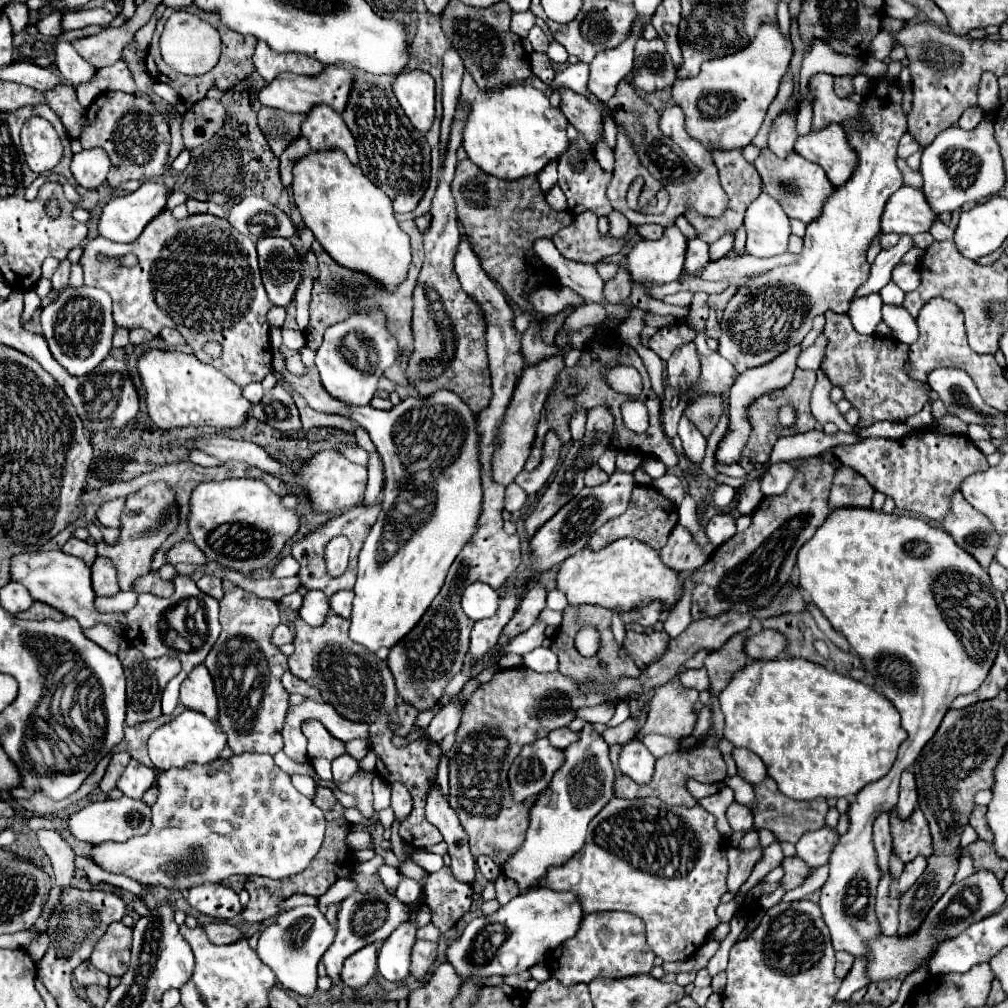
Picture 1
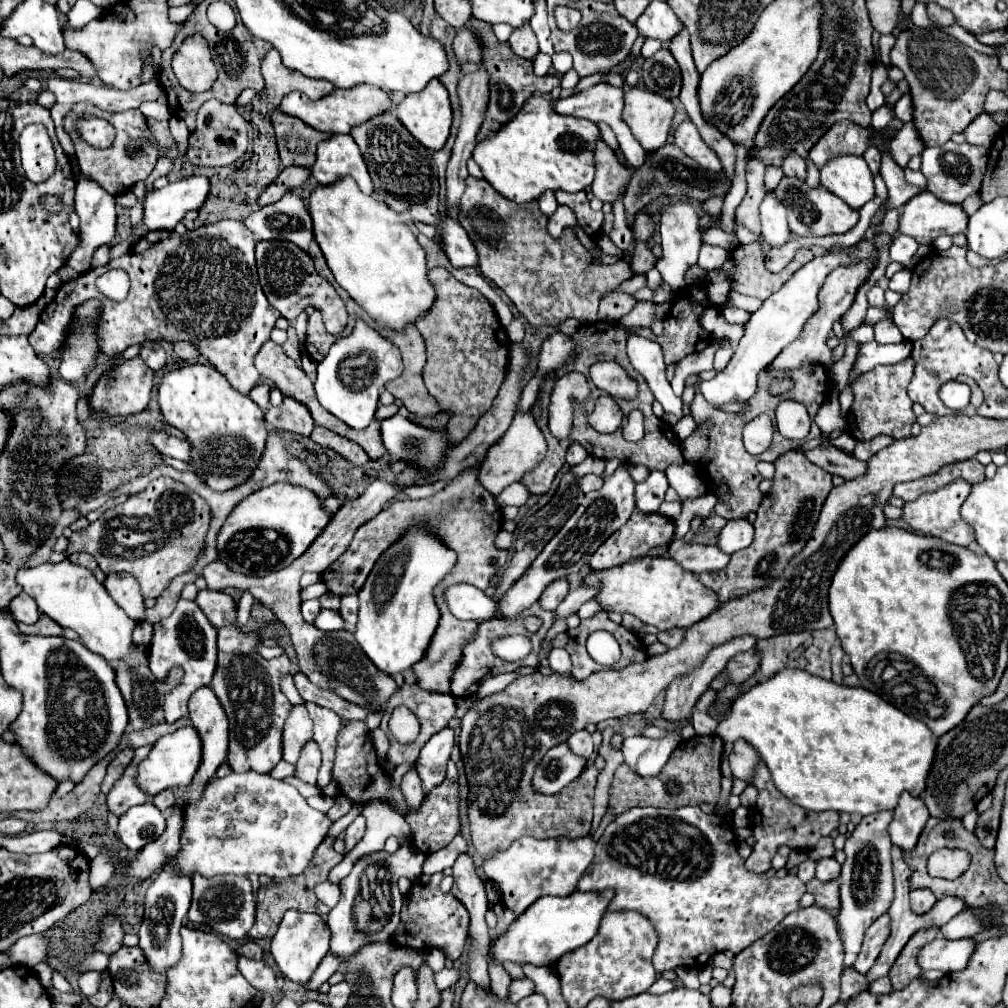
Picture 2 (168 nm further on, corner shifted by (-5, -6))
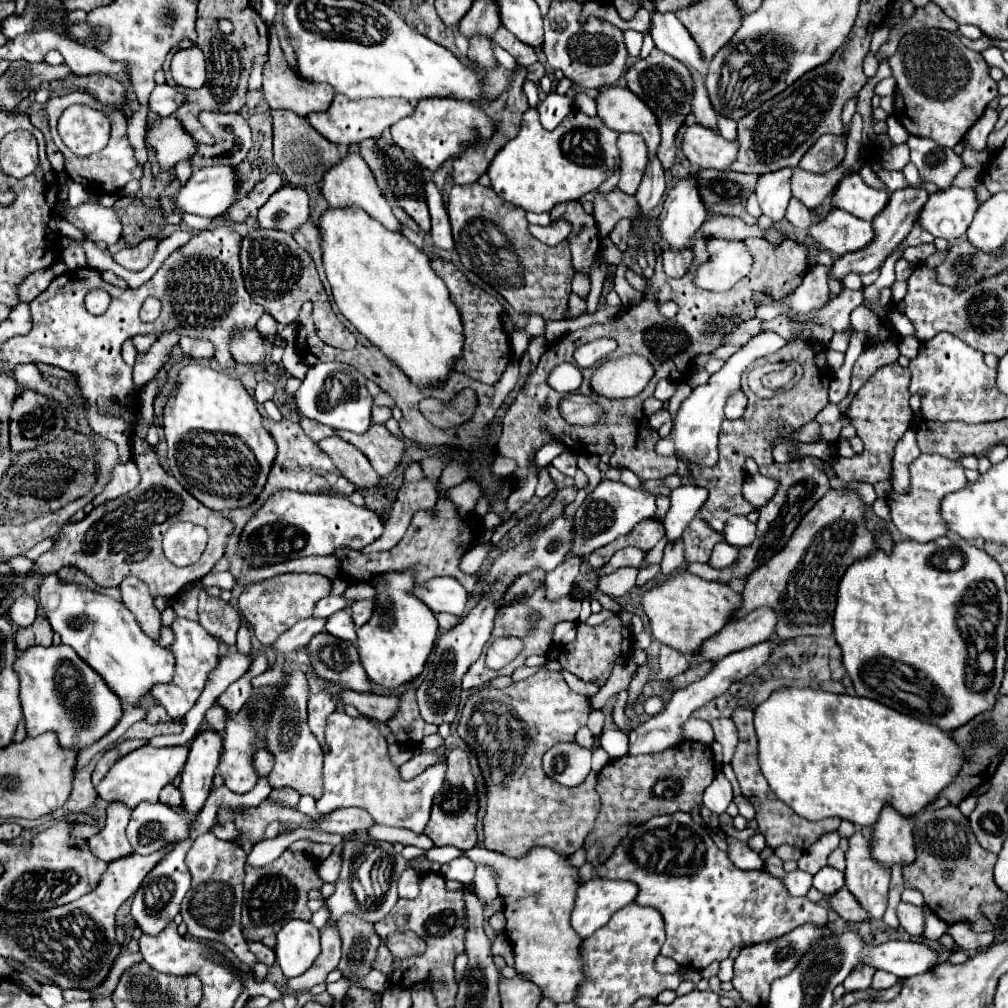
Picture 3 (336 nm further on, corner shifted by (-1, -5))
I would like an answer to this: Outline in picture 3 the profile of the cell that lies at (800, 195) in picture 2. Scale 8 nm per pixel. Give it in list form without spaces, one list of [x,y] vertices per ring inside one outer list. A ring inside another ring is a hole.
[[[833,209],[825,219],[813,223],[809,233],[825,247],[825,251],[837,257],[861,251],[875,239],[875,231],[869,221],[857,219],[841,209]]]

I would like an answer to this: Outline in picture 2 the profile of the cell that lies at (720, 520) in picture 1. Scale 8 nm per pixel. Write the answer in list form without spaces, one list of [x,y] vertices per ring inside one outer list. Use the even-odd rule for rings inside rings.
[[[729,520],[717,536],[717,546],[725,554],[743,550],[753,540],[753,526],[747,520]]]

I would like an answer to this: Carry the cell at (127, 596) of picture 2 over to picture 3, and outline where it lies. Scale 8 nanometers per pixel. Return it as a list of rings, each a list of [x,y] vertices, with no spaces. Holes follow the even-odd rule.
[[[127,577],[119,589],[123,595],[123,603],[137,617],[137,621],[141,623],[141,629],[151,639],[157,641],[159,633],[161,633],[161,613],[153,605],[149,587],[143,581],[139,581],[137,577]]]

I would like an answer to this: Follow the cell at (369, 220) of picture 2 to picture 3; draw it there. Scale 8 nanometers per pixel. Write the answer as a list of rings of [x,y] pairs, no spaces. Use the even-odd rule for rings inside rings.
[[[329,209],[321,217],[323,267],[333,289],[339,313],[367,337],[389,361],[393,361],[417,387],[439,387],[447,381],[453,363],[463,355],[463,321],[457,305],[449,297],[443,279],[429,267],[429,257],[403,235],[385,231],[363,211]]]

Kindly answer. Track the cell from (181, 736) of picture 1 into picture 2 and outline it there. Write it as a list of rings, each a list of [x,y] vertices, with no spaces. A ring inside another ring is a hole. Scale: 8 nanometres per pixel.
[[[183,726],[171,734],[161,736],[149,756],[139,764],[139,784],[141,790],[147,792],[149,796],[155,796],[167,788],[185,788],[193,782],[193,776],[197,774],[199,766],[201,766],[201,750],[203,750],[203,742],[199,732],[195,730],[195,726]]]

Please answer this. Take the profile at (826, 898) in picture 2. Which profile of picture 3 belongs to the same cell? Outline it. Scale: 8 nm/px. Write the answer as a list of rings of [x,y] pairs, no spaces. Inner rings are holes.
[[[841,889],[837,891],[837,895],[829,897],[831,907],[839,913],[841,919],[845,919],[847,923],[859,923],[859,921],[869,921],[869,913],[859,905],[859,901],[851,895],[849,889]]]

